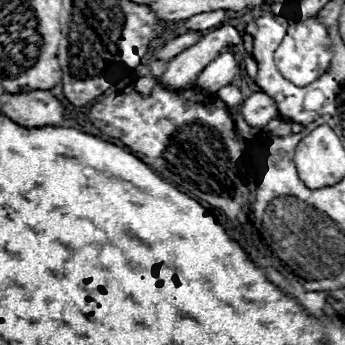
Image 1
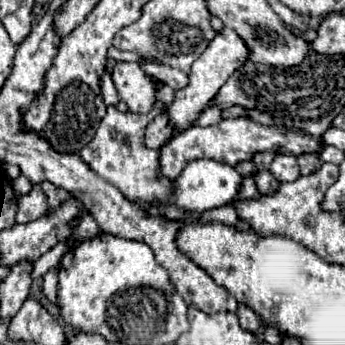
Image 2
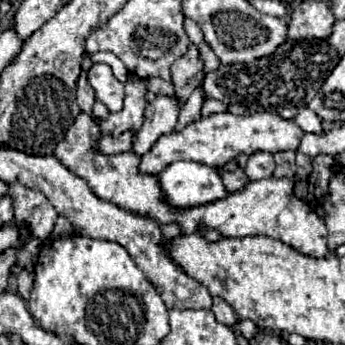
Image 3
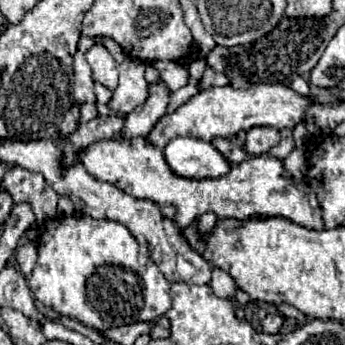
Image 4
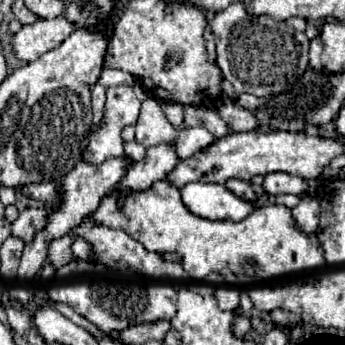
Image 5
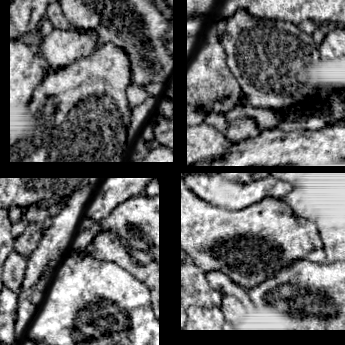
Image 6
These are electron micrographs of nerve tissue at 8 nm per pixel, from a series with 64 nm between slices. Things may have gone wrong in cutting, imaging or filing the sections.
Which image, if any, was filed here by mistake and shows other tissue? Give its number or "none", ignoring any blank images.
1

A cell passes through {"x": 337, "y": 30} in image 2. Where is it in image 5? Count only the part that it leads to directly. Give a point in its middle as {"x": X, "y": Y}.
{"x": 336, "y": 47}

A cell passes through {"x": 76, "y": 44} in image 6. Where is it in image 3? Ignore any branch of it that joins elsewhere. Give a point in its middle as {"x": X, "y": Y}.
{"x": 36, "y": 10}

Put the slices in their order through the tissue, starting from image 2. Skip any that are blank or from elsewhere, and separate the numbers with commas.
2, 3, 4, 5, 6

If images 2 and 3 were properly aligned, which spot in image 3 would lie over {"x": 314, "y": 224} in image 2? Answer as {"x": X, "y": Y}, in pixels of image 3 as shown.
{"x": 290, "y": 223}

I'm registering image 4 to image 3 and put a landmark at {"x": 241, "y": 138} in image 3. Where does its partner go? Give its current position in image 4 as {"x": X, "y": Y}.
{"x": 238, "y": 112}

